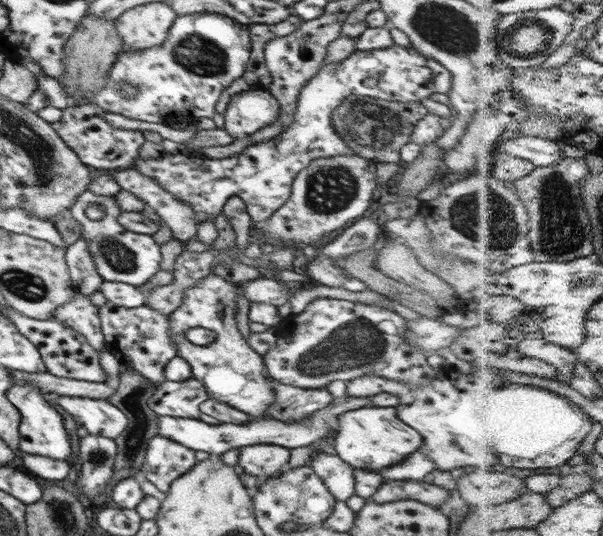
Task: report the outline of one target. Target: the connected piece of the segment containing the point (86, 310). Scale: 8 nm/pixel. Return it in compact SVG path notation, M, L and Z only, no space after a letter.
M76 291L74 298L66 302L66 305L60 306L51 320L62 322L64 327L76 330L86 337L92 349L100 352L105 345L105 336L101 330L98 310L98 307L93 306L90 297Z

